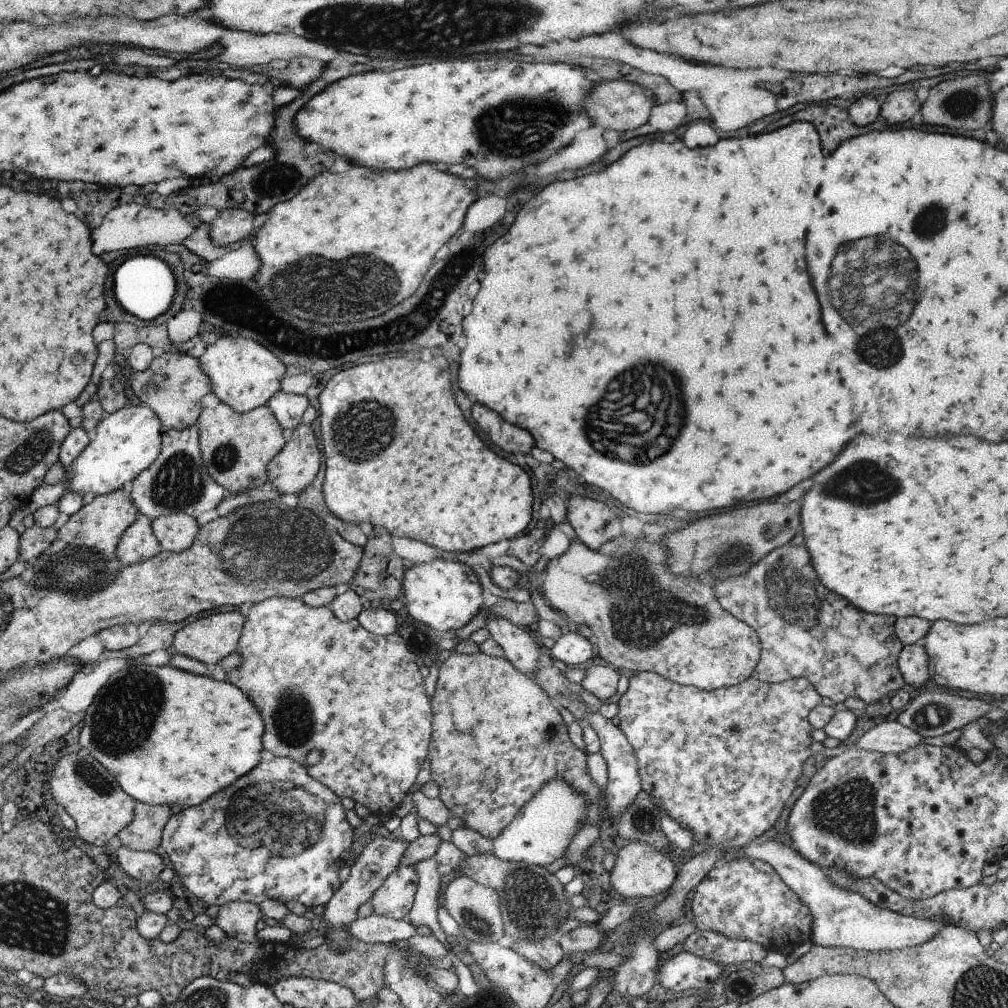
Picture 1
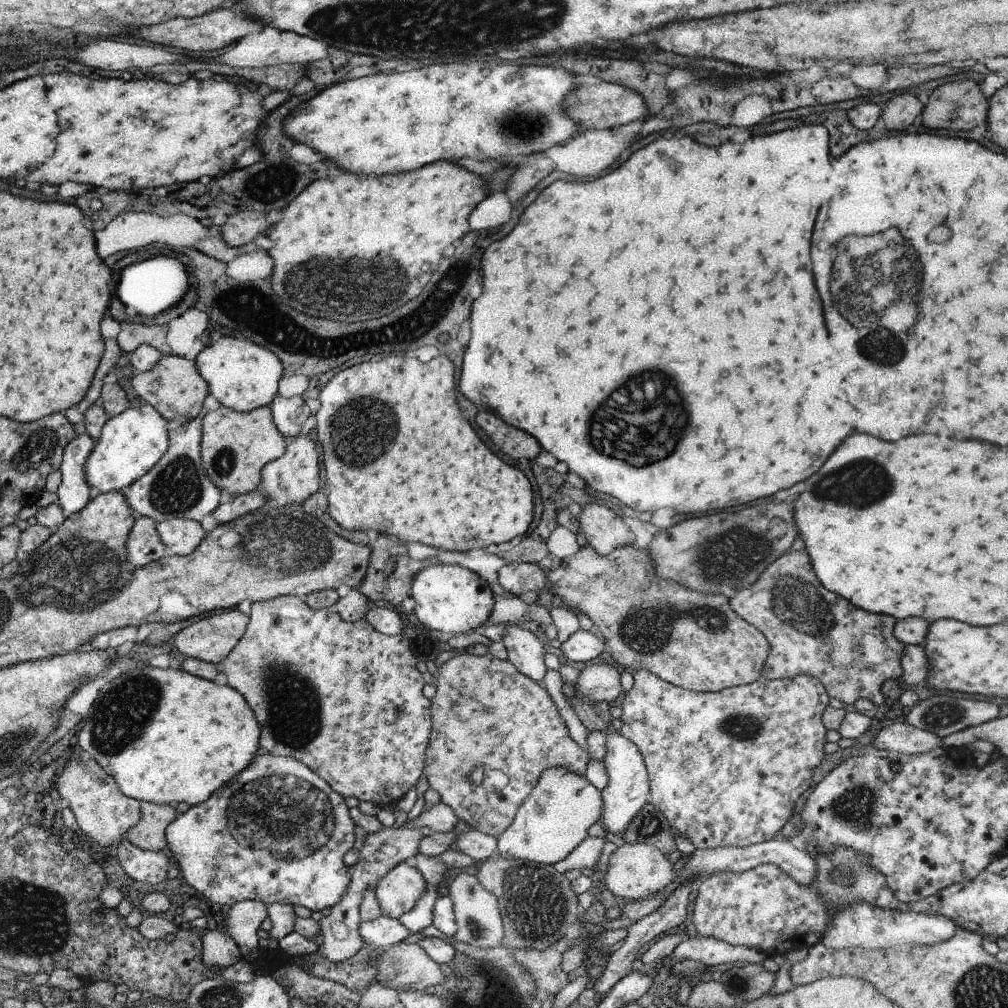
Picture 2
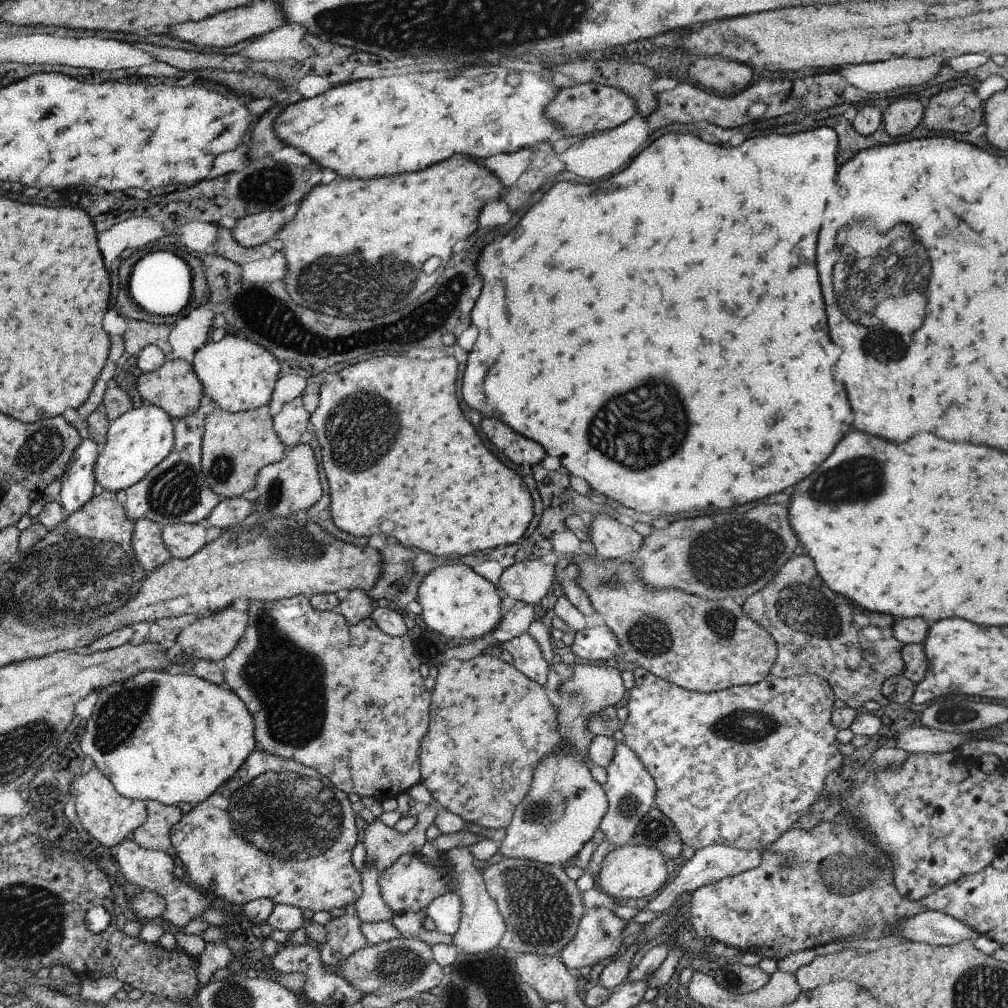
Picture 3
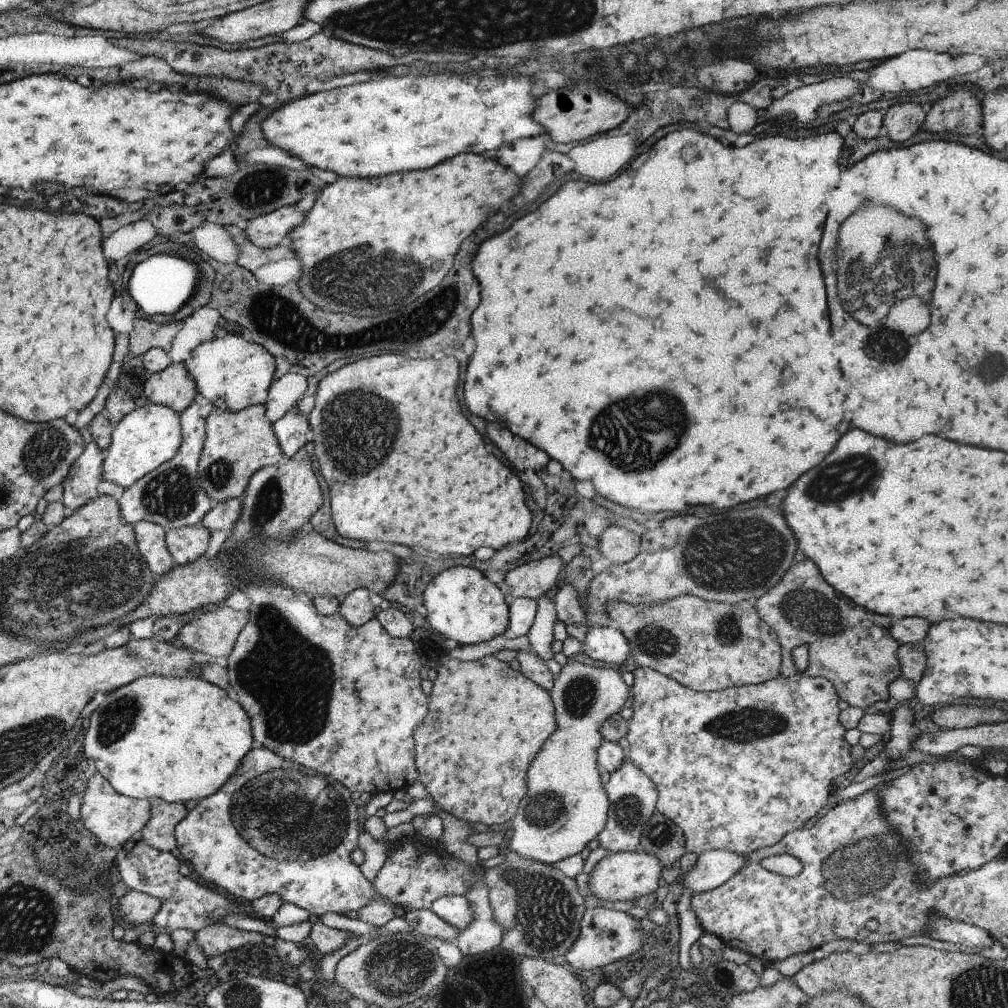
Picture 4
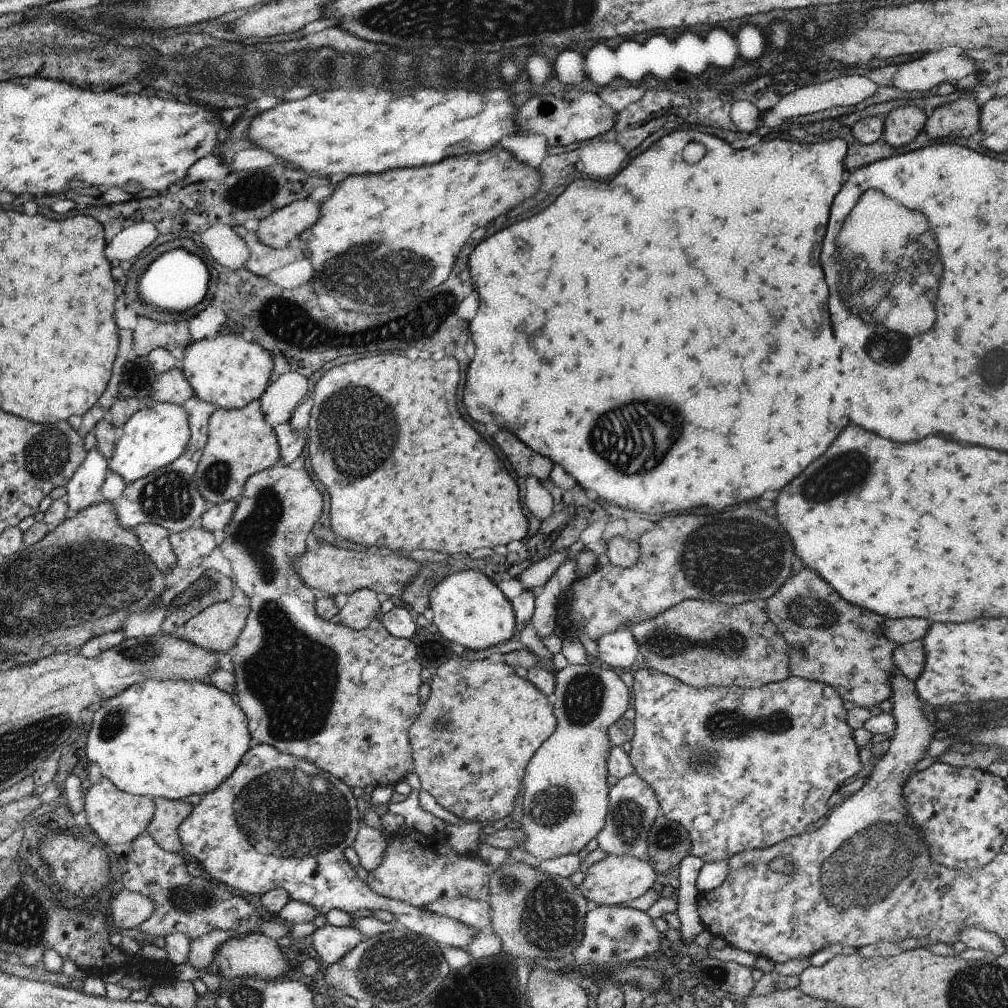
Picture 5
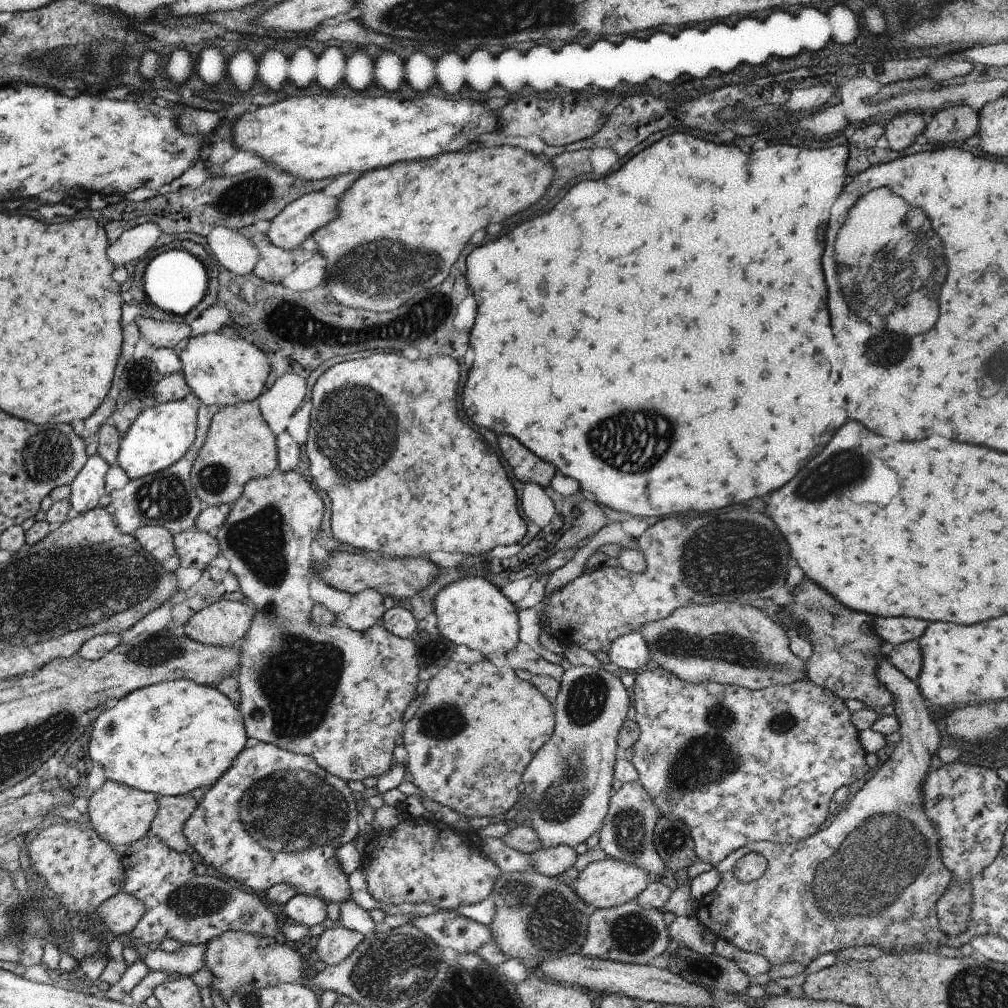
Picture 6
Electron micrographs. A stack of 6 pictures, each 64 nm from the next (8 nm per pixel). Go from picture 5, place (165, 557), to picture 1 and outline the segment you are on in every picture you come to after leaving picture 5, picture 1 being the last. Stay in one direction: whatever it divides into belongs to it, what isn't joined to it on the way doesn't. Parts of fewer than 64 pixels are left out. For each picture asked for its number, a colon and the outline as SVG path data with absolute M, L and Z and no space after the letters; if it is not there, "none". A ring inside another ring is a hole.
1: M141 514L127 530L123 530L117 548L115 558L121 566L139 564L143 560L149 560L161 552L161 546L151 530L151 518Z
2: M135 518L125 542L125 558L133 568L145 568L165 554L165 546L155 530L157 522L151 518Z
3: M137 520L131 534L131 550L135 564L145 572L153 572L171 558L161 540L161 526L151 520Z
4: M139 520L133 526L133 534L135 534L133 542L135 542L135 548L141 556L141 562L149 568L149 572L153 576L163 574L165 570L169 570L175 564L167 552L165 530L161 526Z

